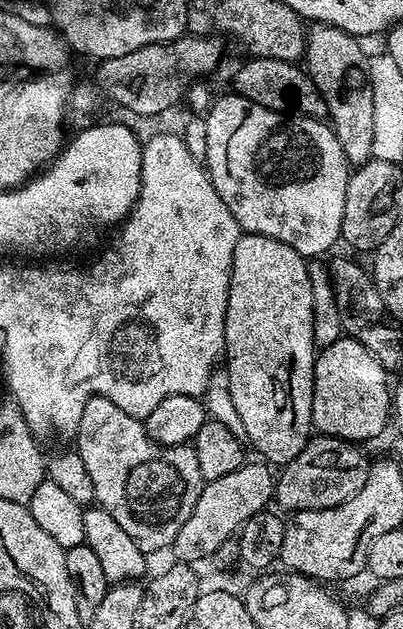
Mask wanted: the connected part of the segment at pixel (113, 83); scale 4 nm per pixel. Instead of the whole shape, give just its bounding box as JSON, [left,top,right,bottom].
[95,33,223,115]

